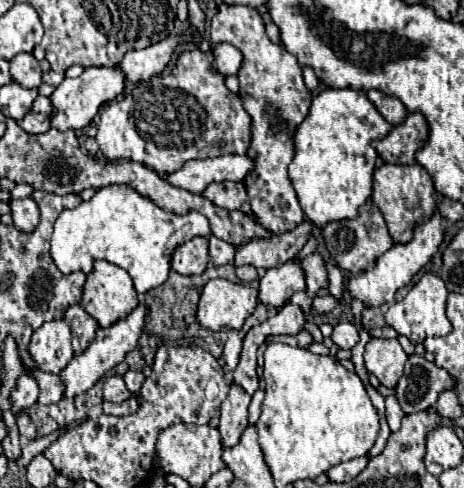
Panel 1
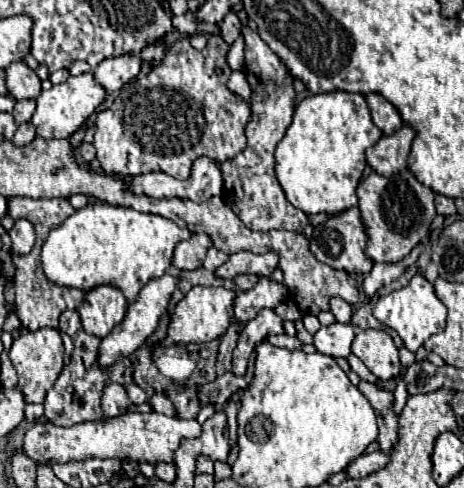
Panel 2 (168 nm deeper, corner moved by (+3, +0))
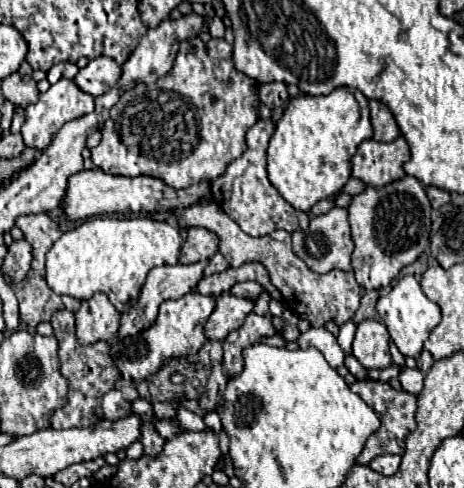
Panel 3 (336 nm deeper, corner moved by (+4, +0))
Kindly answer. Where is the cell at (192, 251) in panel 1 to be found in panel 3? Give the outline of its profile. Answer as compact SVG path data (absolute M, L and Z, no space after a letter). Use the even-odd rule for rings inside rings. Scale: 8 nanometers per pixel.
M192 227L188 229L188 237L180 251L180 263L196 263L196 261L206 263L216 251L218 251L218 237L208 229Z

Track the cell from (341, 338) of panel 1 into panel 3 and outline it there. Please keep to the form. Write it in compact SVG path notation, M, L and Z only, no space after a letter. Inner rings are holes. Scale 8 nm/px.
M326 327L308 329L306 333L300 335L298 343L300 343L300 349L308 349L308 347L318 349L324 355L324 359L330 363L330 367L334 367L334 369L344 365L346 353L342 351L342 347L338 345L336 337Z

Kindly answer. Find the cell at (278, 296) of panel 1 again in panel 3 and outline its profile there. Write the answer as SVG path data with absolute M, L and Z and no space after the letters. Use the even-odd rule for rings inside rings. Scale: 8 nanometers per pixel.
M224 293L218 297L218 305L206 321L206 337L224 341L226 335L242 327L246 315L254 309L252 299L238 299L236 295Z

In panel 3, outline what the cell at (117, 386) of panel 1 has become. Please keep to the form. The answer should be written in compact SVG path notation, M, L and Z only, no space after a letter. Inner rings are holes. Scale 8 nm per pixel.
M110 389L102 397L102 409L104 409L104 417L110 419L110 421L116 421L120 417L126 417L132 411L130 401L126 401L118 389Z

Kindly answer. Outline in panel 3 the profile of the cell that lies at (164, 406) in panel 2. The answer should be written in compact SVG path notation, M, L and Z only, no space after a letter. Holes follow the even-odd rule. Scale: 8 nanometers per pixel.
M178 407L178 411L176 411L176 421L178 421L184 429L190 429L190 431L204 431L204 429L206 429L202 417L196 415L196 413L192 413L192 411L188 411L188 409L184 409L184 407Z

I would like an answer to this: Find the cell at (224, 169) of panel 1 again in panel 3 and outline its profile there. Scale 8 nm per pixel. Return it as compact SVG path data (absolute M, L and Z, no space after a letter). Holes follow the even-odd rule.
M100 169L92 171L80 171L68 179L68 189L64 197L64 213L68 219L86 219L94 215L104 215L104 213L148 213L148 211L178 211L184 207L190 207L204 197L210 195L210 183L202 181L198 185L186 187L186 189L174 189L162 179L154 179L148 175L138 175L138 177L118 177L118 175L108 175Z

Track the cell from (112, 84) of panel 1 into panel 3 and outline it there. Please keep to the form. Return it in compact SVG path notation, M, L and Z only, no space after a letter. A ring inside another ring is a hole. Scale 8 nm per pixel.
M60 79L46 93L40 93L40 99L36 101L36 105L26 107L26 121L24 121L20 133L28 147L36 147L42 151L52 143L52 135L56 135L64 123L74 121L92 111L94 111L94 97L90 93L82 91L72 79Z

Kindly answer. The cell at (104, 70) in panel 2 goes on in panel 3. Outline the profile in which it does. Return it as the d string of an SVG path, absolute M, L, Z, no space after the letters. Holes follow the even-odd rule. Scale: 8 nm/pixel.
M100 55L98 59L88 61L88 65L78 71L74 81L82 91L98 97L118 83L118 75L122 75L122 67L114 63L114 59L106 59L104 55Z

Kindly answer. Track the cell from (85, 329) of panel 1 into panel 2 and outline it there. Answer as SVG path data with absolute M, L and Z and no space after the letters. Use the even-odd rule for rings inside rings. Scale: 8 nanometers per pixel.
M63 311L59 317L59 329L71 337L75 347L73 347L69 363L63 367L51 393L47 393L47 397L45 397L45 419L57 427L71 427L75 423L103 419L105 415L101 409L101 395L103 395L109 373L103 373L105 369L97 365L101 339L95 335L87 335L83 331L77 311Z

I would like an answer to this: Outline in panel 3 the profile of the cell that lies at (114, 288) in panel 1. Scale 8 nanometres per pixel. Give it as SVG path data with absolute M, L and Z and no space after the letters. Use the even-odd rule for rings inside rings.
M96 293L94 297L82 301L82 307L76 311L76 337L82 345L92 345L96 341L114 341L120 325L120 313L110 303L110 299L104 293Z

